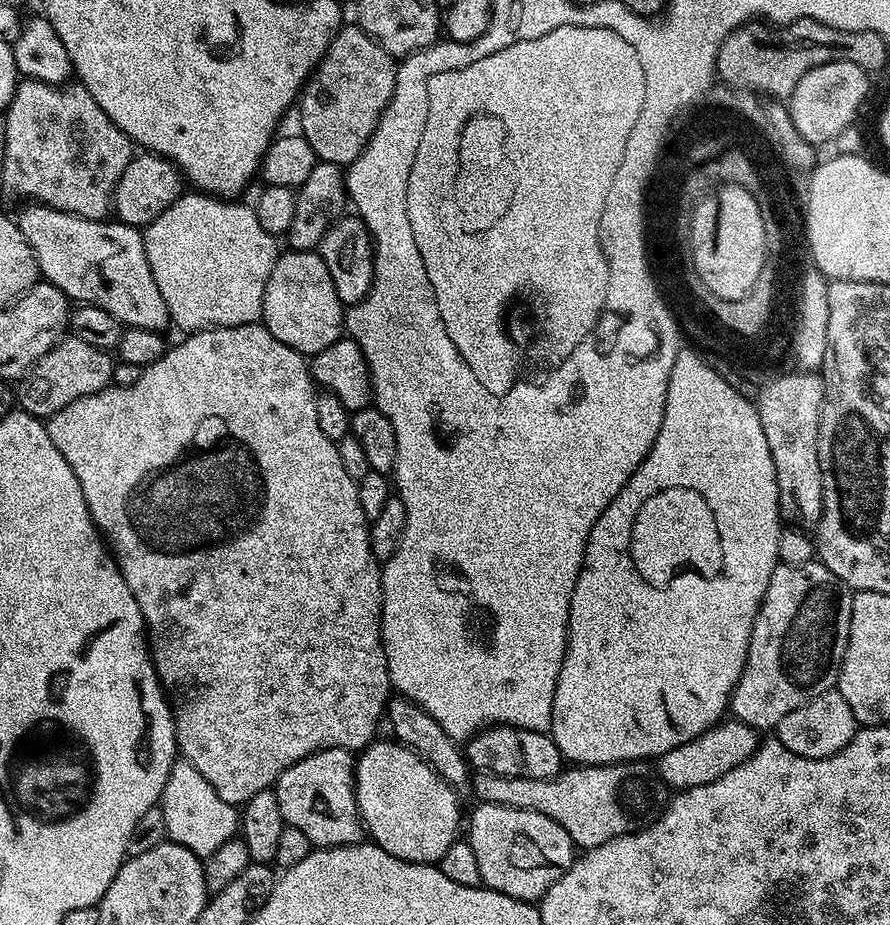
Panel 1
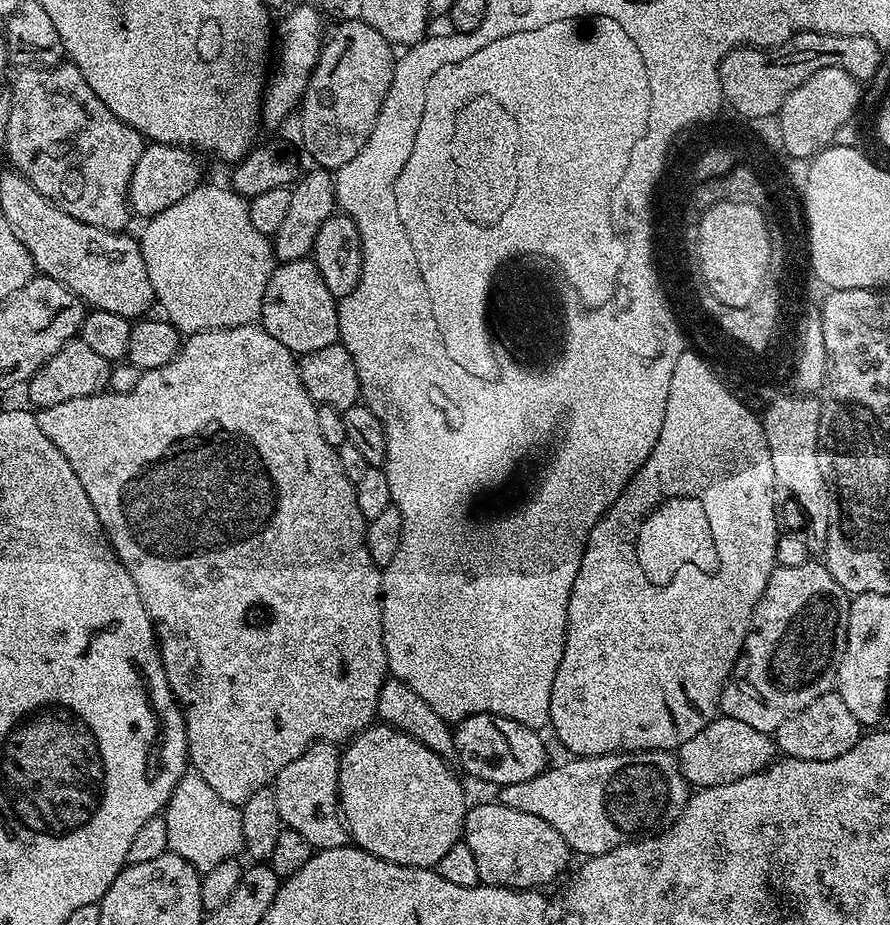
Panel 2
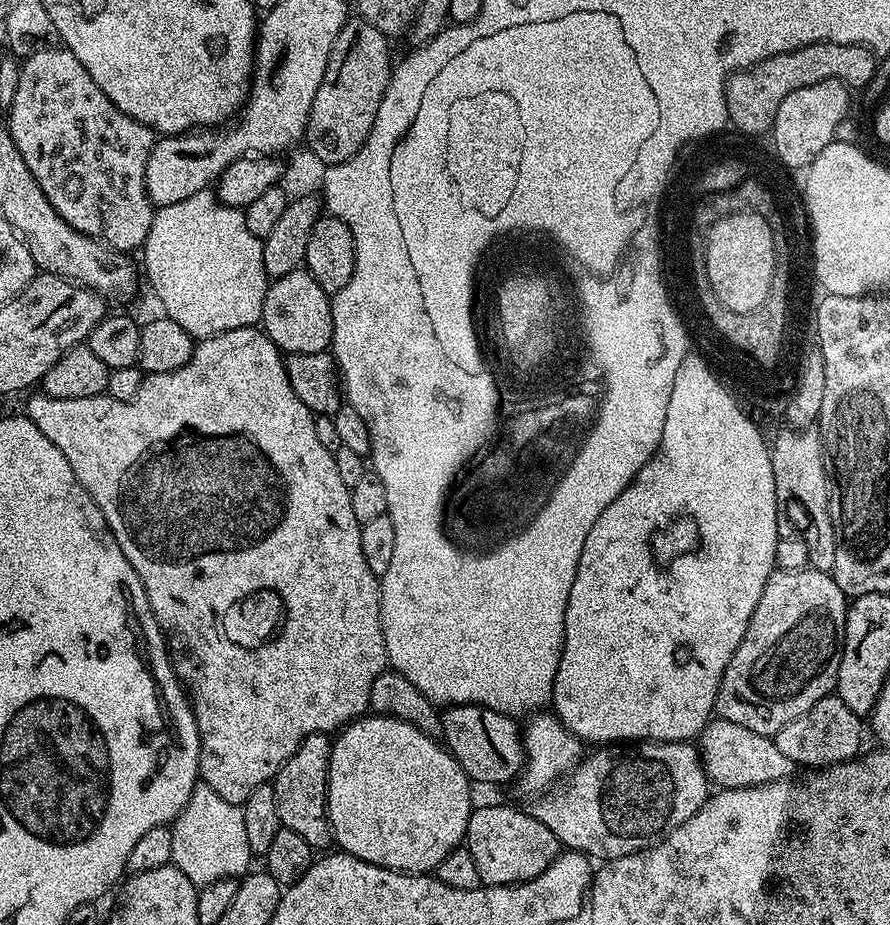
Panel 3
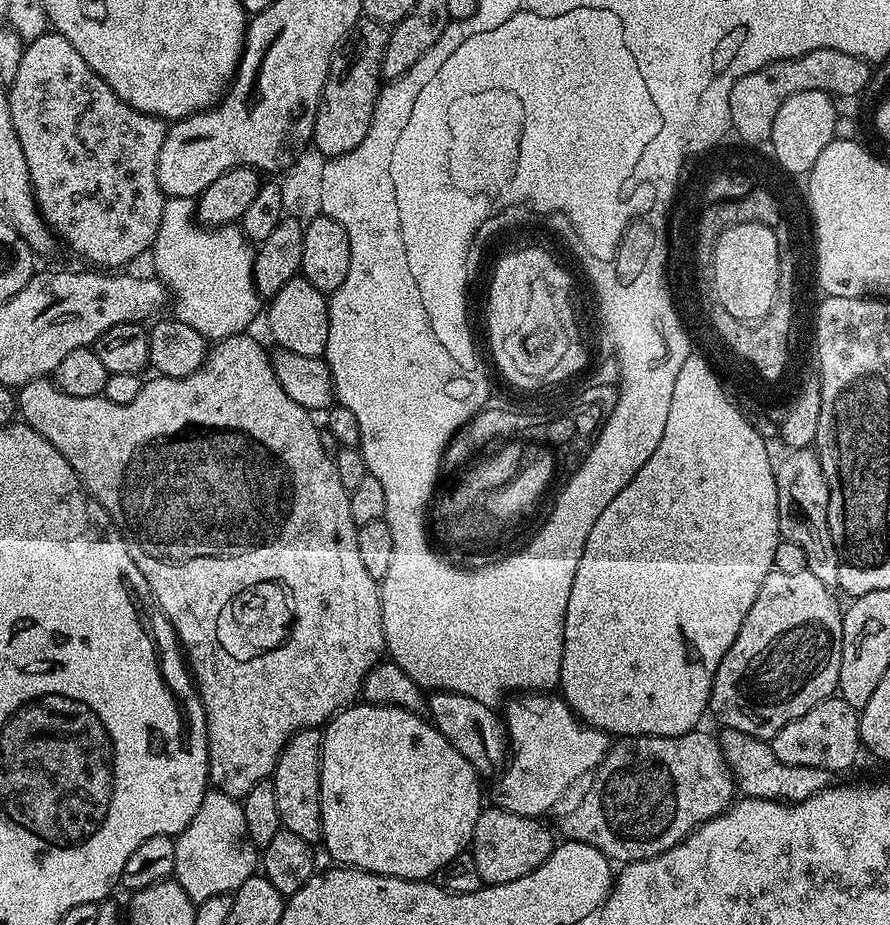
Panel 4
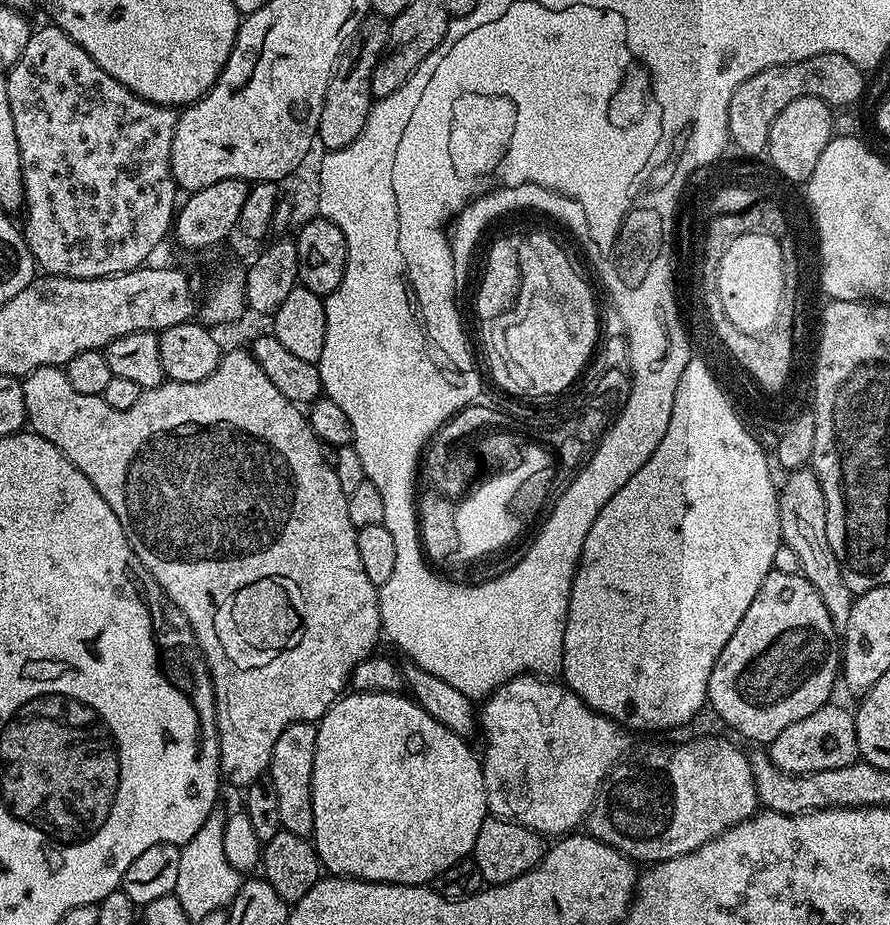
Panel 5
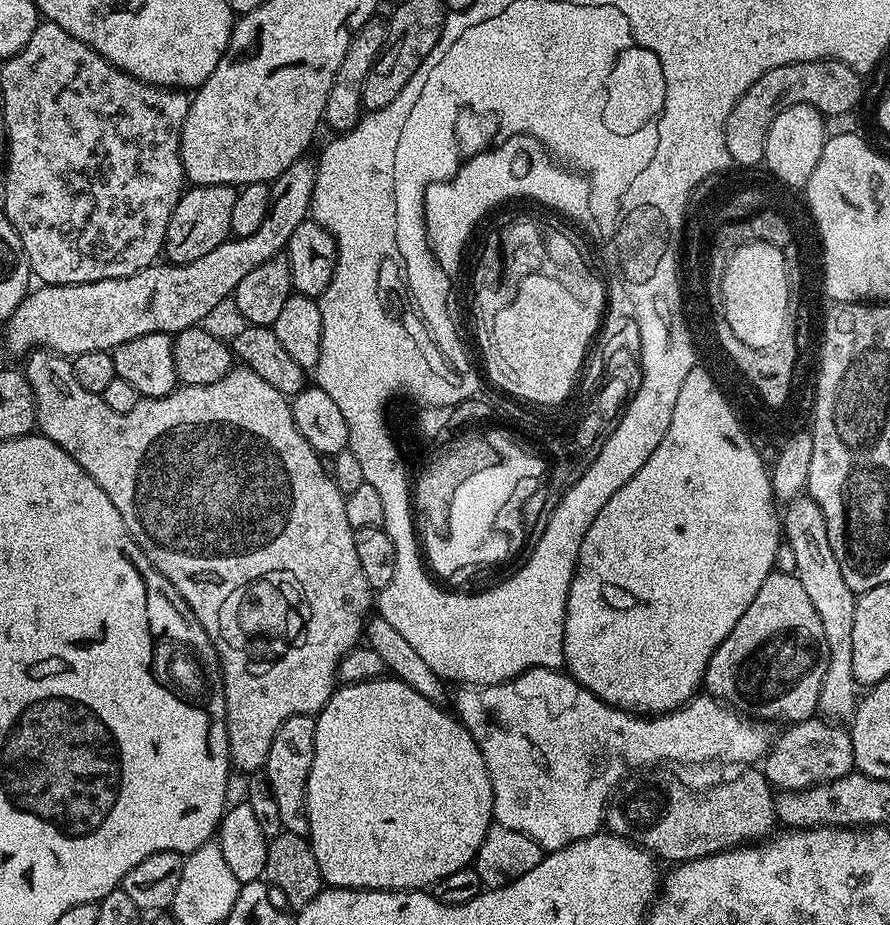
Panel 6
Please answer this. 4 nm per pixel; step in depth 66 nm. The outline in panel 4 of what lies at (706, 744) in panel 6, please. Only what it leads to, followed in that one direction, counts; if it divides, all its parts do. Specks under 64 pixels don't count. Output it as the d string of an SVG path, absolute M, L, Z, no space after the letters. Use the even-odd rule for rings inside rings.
M516 694L503 708L502 719L504 731L508 733L510 755L492 788L491 803L510 814L544 818L575 780L584 775L585 779L604 761L610 747L609 733L585 724L556 694Z

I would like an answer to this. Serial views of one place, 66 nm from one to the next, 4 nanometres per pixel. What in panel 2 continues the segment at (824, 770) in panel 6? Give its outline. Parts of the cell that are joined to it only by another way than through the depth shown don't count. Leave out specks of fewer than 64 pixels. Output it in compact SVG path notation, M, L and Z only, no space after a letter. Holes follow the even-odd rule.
M833 690L822 694L822 698L814 698L814 702L806 706L806 710L786 718L786 722L776 728L774 743L784 756L822 762L838 758L838 754L846 754L850 746L860 741L861 735L862 725L858 718L850 714L846 702L842 702L839 694Z

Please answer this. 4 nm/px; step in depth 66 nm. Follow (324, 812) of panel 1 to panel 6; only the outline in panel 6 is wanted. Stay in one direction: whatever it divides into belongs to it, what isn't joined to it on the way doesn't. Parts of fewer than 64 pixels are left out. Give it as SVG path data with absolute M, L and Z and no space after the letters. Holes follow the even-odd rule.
M312 716L286 718L270 742L270 754L266 758L263 771L272 788L274 802L278 802L278 814L282 817L282 829L299 836L308 835L308 811L306 810L306 790L310 766L314 762L314 734L316 721Z

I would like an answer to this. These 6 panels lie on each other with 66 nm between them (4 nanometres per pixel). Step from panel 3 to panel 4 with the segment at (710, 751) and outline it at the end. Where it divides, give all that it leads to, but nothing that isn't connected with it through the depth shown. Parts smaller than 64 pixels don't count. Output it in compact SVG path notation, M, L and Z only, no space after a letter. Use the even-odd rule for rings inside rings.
M724 728L721 733L718 739L720 748L724 752L724 761L728 764L728 769L732 771L732 778L736 781L737 789L745 797L754 800L795 802L810 798L833 783L833 773L824 768L790 766L782 762L778 754L774 754L771 743L767 740L759 740L756 736L742 734L733 728Z

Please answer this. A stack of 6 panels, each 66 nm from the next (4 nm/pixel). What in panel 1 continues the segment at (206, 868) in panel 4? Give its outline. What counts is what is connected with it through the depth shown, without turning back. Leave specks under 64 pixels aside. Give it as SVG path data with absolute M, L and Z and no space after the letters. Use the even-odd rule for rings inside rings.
M177 758L174 762L174 766L170 770L170 778L166 778L166 786L160 795L158 807L164 815L164 830L167 839L174 841L176 844L186 846L195 856L207 858L214 854L223 843L237 835L237 805L222 802L222 798L218 798L218 793L214 791L214 786L210 786L210 782L206 782L206 778L202 778L202 774L198 774L198 770L194 770L194 766L189 760Z

